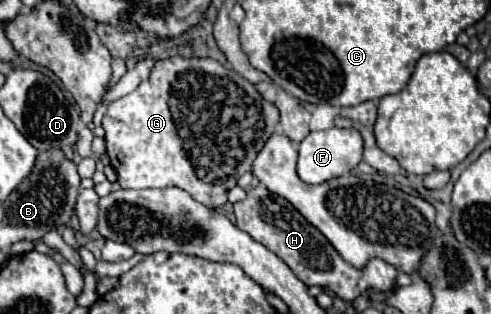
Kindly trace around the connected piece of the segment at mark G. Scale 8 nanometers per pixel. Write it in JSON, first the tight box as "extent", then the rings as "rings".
{"extent":[103,58,279,208],"rings":[[[165,58],[155,66],[151,76],[137,90],[109,104],[103,116],[105,144],[111,166],[119,174],[121,188],[165,188],[177,186],[189,192],[195,200],[209,208],[219,208],[227,202],[227,192],[237,180],[251,170],[253,160],[275,132],[279,110],[275,104],[261,98],[255,86],[235,74],[231,80],[225,66],[211,58]]]}

